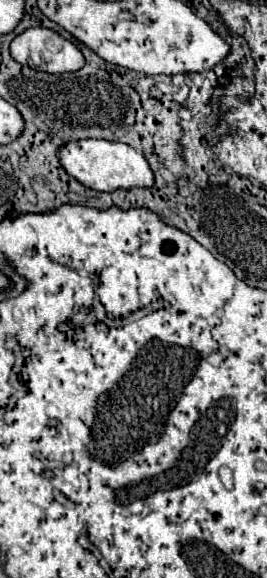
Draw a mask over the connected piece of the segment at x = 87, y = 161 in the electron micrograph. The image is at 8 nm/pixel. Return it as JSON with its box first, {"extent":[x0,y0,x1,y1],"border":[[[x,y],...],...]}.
{"extent":[59,140,153,192],"border":[[[77,140],[69,142],[59,150],[59,162],[69,176],[79,180],[83,186],[95,192],[115,192],[115,190],[131,190],[131,188],[151,188],[153,170],[143,154],[123,142],[107,142],[107,140]]]}

